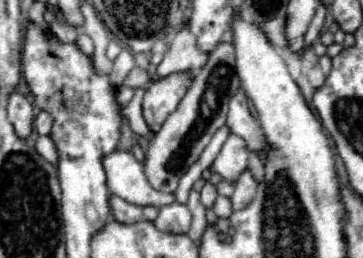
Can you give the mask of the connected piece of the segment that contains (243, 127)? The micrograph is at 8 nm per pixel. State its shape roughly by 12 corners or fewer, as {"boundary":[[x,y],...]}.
{"boundary":[[241,89],[231,97],[227,125],[249,151],[267,153],[259,121]]}

